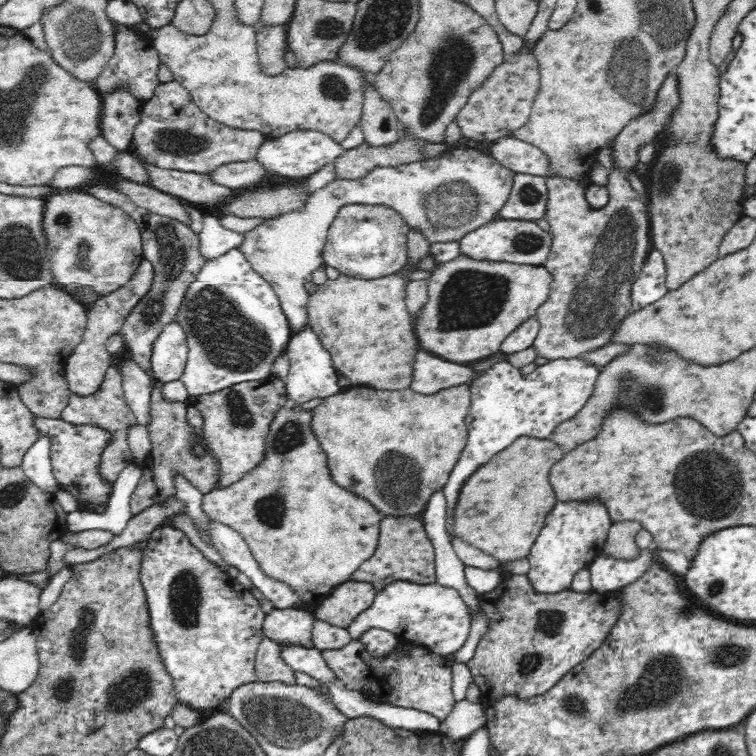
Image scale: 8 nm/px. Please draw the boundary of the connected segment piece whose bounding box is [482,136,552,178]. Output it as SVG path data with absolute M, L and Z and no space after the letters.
M508 136L492 142L492 146L482 148L502 166L514 170L516 174L534 174L534 176L552 176L548 168L548 158L544 152L520 138Z

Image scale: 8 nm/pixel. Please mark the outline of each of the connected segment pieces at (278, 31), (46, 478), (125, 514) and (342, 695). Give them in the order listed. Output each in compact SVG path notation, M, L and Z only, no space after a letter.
M262 26L256 34L256 50L260 56L260 66L266 74L276 76L288 70L284 50L288 48L288 30L286 26Z
M48 438L36 440L30 450L26 450L22 460L24 476L34 482L40 490L56 494L56 476L52 470L52 446Z
M132 462L124 468L124 472L120 472L118 482L112 486L112 496L110 496L110 506L108 512L104 514L94 514L94 512L72 512L68 516L68 532L78 534L82 530L88 528L102 528L102 530L112 530L118 534L122 534L128 526L128 520L132 518L132 496L134 490L138 488L142 474L146 472L146 468L142 466L142 462Z
M280 646L280 652L282 652L282 660L292 666L294 670L300 670L300 672L306 672L310 676L314 676L316 680L322 680L326 684L330 684L330 694L332 694L332 702L334 702L334 708L346 718L346 720L354 720L354 718L372 718L376 722L382 722L384 726L388 728L402 728L402 730L408 730L408 732L424 732L424 734L440 734L440 726L442 722L438 718L434 718L432 714L428 712L420 712L420 710L414 710L414 708L404 708L404 706L396 706L396 704L390 704L390 702L376 702L372 698L368 698L366 694L360 694L356 690L350 690L346 686L346 682L338 680L336 678L336 672L328 666L328 662L324 660L322 656L322 650L316 650L316 648L302 648L302 646Z

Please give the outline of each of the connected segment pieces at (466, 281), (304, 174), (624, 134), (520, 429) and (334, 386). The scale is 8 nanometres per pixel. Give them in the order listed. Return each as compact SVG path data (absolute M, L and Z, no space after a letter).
M460 254L452 262L438 264L428 280L428 298L426 306L418 310L418 316L412 316L414 332L420 344L420 350L432 354L440 360L452 364L474 364L482 362L482 358L490 358L490 354L502 352L502 342L508 334L512 334L522 322L532 318L546 302L552 284L552 274L546 266L528 266L528 264L514 264L514 262L492 262L492 260L476 260L466 254Z
M294 130L290 134L276 138L276 140L266 140L264 146L258 150L258 156L254 160L268 174L278 174L278 176L288 176L288 178L300 180L300 178L310 178L322 166L334 162L342 154L344 154L344 148L322 132L318 132L318 130Z
M670 74L660 86L652 110L646 110L630 118L628 126L612 142L612 146L616 146L616 158L620 168L630 170L636 166L636 160L640 160L638 148L644 144L654 144L652 140L656 140L658 134L672 124L670 114L674 108L678 108L678 104L680 104L680 96L678 96L676 74Z
M556 360L544 366L538 366L526 378L520 376L520 368L508 366L506 362L490 366L490 370L470 382L472 404L470 414L474 420L468 424L468 440L460 454L460 460L450 470L448 480L442 488L446 496L446 532L454 538L454 508L460 500L460 490L464 488L466 480L484 464L488 464L496 454L506 450L518 438L540 438L548 440L552 430L558 424L572 420L582 412L586 402L594 394L594 386L598 382L602 368L584 362L584 360Z
M310 322L304 324L304 330L300 328L298 332L292 332L292 338L288 340L286 352L290 356L290 374L286 380L286 390L288 390L288 400L296 402L296 404L304 404L310 398L316 396L334 396L340 394L342 388L338 386L338 370L334 368L334 358L332 354L324 348L324 344L320 342L318 334L310 328Z

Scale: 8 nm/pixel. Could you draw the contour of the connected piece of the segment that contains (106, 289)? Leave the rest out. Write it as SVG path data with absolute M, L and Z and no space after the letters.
M54 190L52 194L48 194L48 198L44 198L44 202L46 204L42 228L48 242L52 274L56 278L56 284L62 286L64 292L72 294L72 290L76 290L78 286L90 286L98 294L106 296L114 290L120 290L126 282L130 282L132 274L144 262L144 250L142 250L142 230L126 210L102 202L100 198L86 194L84 190L62 190L62 192Z

